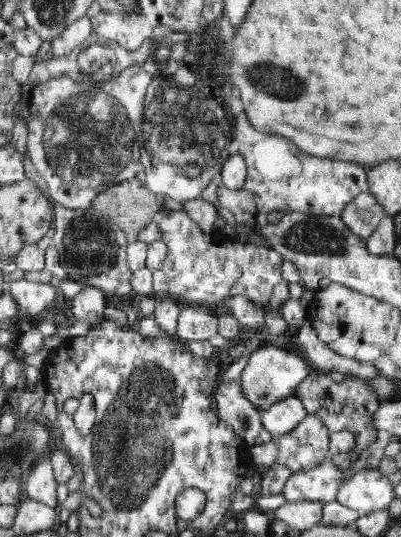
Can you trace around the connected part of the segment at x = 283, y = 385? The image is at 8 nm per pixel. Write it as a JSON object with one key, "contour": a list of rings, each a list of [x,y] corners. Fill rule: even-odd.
{"contour":[[[264,346],[247,355],[246,365],[240,373],[240,392],[259,413],[268,411],[272,405],[296,393],[298,384],[312,371],[309,363],[298,354],[277,346]]]}

